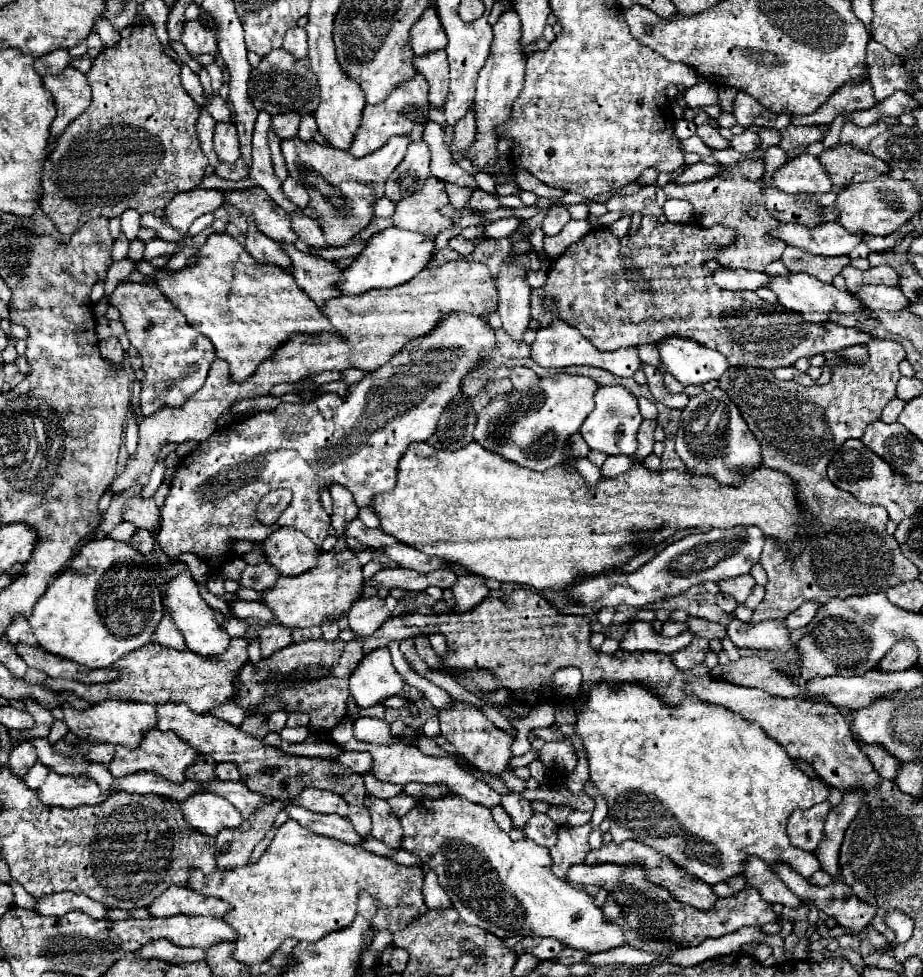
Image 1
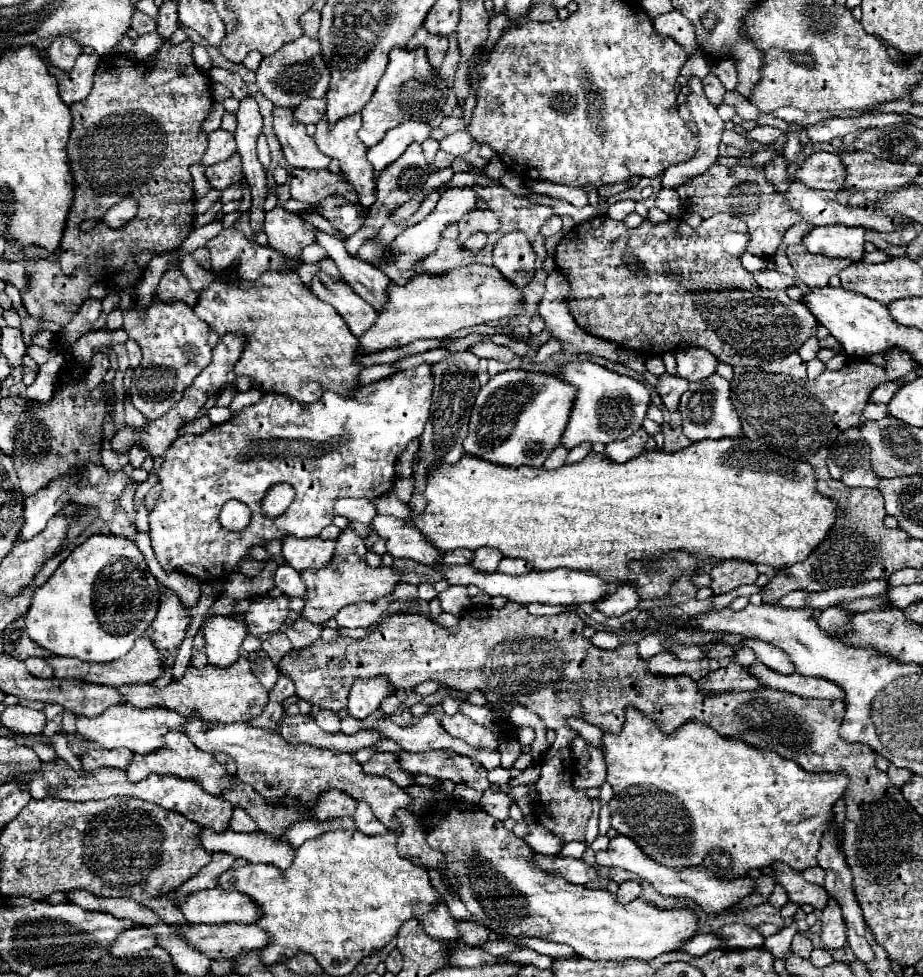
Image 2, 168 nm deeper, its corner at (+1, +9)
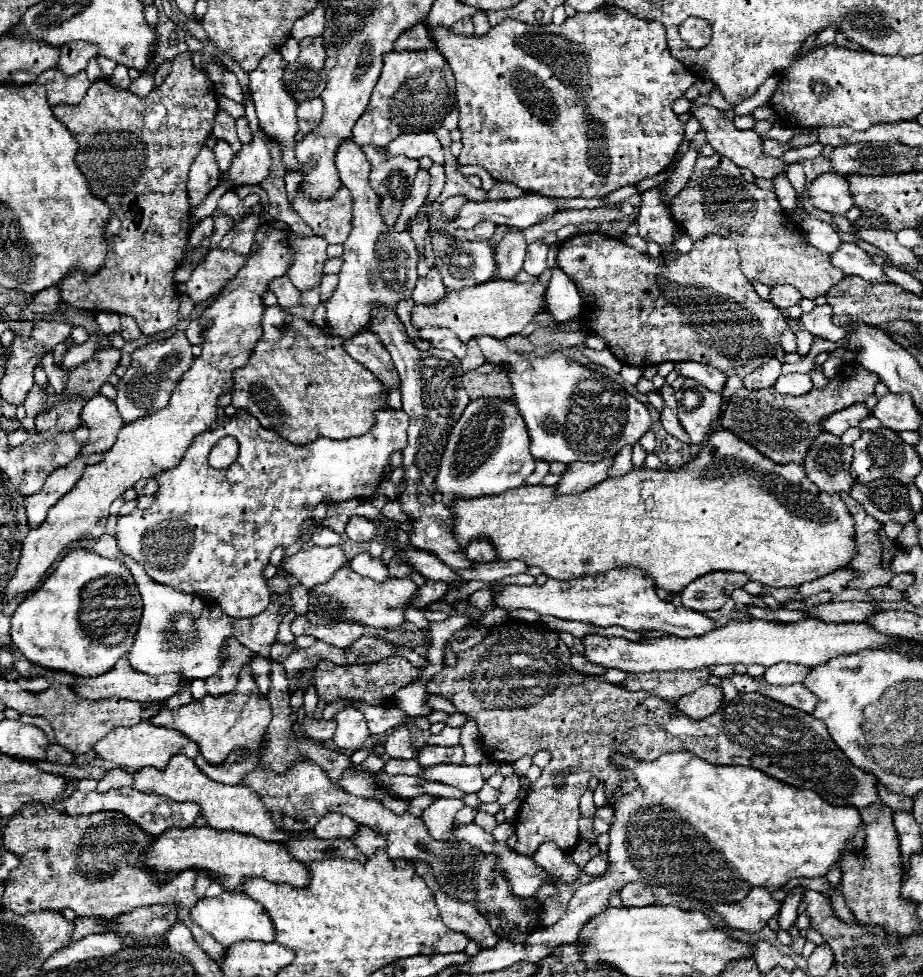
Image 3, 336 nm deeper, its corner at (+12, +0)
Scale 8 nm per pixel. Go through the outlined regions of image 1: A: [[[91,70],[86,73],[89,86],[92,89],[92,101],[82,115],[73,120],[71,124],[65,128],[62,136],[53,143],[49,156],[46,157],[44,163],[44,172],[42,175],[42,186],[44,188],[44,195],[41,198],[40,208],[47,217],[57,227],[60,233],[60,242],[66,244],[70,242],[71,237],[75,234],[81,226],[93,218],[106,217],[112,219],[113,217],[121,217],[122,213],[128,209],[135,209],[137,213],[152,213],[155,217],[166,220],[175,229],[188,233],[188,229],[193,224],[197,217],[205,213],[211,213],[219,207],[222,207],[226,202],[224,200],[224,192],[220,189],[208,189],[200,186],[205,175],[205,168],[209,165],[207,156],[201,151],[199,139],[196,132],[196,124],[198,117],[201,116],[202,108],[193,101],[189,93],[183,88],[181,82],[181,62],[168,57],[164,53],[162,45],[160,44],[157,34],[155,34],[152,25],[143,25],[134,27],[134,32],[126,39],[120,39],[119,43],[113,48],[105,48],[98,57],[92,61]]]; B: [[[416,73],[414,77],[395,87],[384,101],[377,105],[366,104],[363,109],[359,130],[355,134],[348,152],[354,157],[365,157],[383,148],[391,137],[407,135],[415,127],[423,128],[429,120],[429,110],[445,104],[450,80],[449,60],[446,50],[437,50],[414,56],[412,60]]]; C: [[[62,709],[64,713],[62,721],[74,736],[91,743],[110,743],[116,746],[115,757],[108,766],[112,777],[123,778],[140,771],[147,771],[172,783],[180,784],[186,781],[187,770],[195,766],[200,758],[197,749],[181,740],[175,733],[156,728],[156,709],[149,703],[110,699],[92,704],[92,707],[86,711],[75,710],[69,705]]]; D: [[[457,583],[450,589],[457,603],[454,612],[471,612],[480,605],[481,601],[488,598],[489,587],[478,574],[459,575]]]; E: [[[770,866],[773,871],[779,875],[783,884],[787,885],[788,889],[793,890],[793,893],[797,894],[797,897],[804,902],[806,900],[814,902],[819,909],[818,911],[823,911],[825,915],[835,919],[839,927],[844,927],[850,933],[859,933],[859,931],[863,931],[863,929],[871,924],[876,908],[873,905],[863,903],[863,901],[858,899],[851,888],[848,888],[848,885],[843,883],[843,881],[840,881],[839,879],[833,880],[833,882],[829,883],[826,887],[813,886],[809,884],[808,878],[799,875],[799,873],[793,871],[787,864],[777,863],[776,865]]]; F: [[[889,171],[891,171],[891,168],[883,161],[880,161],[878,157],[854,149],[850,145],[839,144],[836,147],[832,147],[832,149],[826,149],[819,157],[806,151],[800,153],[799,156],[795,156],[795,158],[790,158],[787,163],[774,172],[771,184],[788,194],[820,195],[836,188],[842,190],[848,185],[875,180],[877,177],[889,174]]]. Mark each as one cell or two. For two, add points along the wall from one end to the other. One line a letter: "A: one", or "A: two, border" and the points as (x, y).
A: two, border (199, 186), (178, 192), (168, 202), (162, 216)
B: two, border (416, 72), (418, 71), (422, 75), (428, 85), (428, 102), (432, 106)
C: two, border (155, 728), (152, 728), (140, 740), (137, 748), (130, 749), (121, 745), (116, 746)
D: one
E: one
F: two, border (818, 157), (817, 159), (826, 170), (834, 188)

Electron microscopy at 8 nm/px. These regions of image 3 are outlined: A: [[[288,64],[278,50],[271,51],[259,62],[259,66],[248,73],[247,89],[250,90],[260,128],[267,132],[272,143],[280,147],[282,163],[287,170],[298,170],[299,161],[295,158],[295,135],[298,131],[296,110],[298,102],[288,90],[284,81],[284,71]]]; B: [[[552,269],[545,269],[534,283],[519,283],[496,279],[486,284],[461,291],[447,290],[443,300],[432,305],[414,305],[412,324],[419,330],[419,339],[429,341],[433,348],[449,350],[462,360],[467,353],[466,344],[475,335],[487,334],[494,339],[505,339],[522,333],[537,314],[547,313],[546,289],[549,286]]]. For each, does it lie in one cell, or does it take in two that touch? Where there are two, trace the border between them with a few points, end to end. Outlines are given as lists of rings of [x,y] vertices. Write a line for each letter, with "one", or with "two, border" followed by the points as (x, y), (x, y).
A: one
B: two, border (419, 330), (423, 326), (428, 325), (443, 326), (449, 328), (465, 344)

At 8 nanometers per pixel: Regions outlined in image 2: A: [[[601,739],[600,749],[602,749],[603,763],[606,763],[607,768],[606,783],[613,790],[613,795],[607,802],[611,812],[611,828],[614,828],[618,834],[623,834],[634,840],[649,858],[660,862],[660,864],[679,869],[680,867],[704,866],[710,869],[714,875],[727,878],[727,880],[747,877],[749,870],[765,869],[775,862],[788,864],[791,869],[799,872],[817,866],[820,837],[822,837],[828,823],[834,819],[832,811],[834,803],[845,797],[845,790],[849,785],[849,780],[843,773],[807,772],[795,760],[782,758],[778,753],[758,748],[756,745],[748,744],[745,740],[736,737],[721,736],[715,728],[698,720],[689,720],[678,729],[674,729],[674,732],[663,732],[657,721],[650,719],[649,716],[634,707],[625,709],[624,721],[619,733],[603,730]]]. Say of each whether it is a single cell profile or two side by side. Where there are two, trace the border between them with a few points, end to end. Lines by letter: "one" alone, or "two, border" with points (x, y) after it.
A: one

